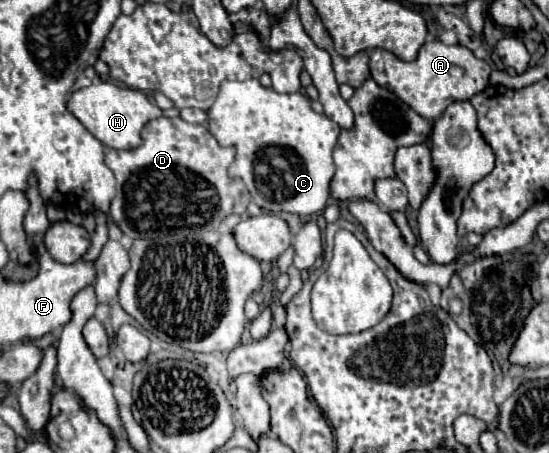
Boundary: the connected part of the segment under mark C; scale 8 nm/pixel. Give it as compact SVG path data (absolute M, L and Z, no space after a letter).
M247 79L247 81L223 81L221 83L221 91L213 103L213 107L209 109L209 129L213 133L213 137L219 141L219 145L233 145L237 149L237 155L235 155L235 163L231 165L231 175L233 177L241 177L253 197L253 201L267 213L281 213L281 211L291 211L291 213L297 213L301 217L307 217L307 215L313 215L313 213L319 213L325 209L327 205L327 199L331 195L329 191L329 185L331 185L331 179L335 175L335 163L333 163L333 147L337 145L337 139L339 139L339 133L341 133L341 127L331 121L327 115L317 115L313 109L311 109L311 101L303 95L303 93L291 93L291 95L281 95L277 91L273 91L273 87L263 87L259 83L259 79Z

